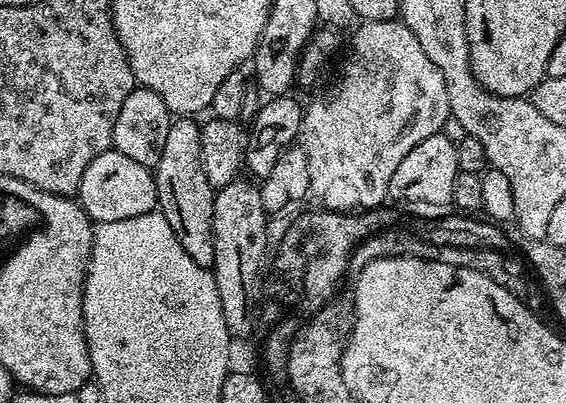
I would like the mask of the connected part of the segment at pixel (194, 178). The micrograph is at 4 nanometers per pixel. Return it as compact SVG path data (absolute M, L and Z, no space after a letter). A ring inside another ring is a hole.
M179 117L172 122L161 161L157 161L153 174L159 194L158 210L162 211L169 225L173 225L173 233L177 233L177 241L181 241L185 253L189 253L197 265L211 269L215 266L213 201L216 188L209 185L209 177L205 177L205 165L201 165L200 124L195 122L191 117Z

